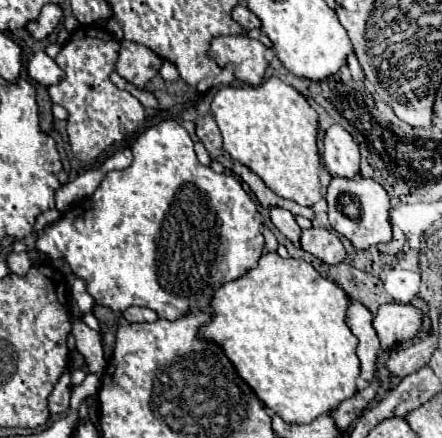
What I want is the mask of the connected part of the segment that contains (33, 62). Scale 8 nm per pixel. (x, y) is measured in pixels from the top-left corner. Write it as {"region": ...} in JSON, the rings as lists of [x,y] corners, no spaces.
{"region":[[[37,51],[29,61],[27,61],[27,75],[41,83],[43,87],[55,85],[61,81],[63,71],[57,67],[57,63],[45,53],[45,51]]]}

